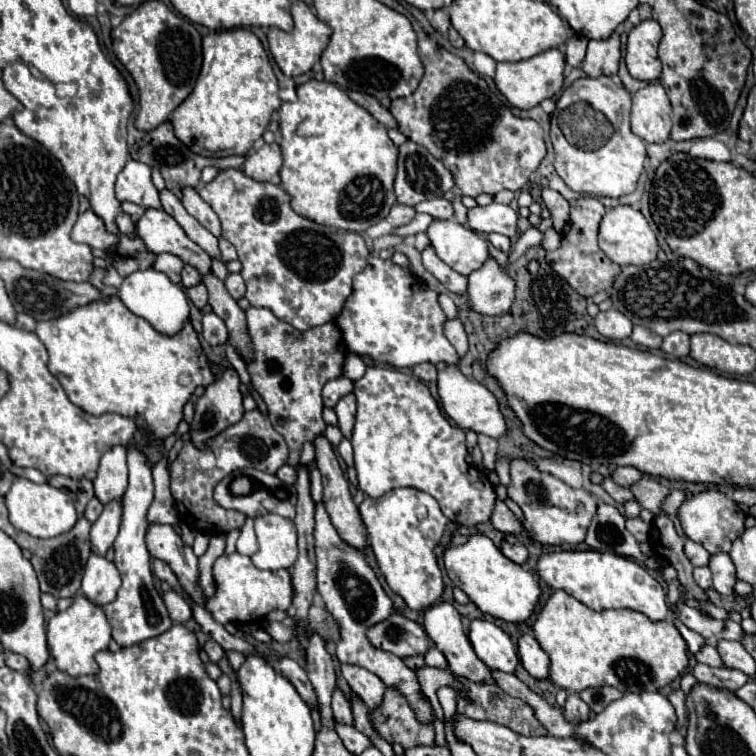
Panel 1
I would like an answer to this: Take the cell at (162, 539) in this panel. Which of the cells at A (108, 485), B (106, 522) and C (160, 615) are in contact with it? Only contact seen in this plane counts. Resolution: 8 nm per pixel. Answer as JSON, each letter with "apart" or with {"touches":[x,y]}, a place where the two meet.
{"A":"apart","B":"apart","C":{"touches":[146,543]}}

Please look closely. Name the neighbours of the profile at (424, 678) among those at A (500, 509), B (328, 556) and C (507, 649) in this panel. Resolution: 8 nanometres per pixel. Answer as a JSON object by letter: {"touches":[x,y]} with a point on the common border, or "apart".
{"A":"apart","B":{"touches":[425,696]},"C":"apart"}

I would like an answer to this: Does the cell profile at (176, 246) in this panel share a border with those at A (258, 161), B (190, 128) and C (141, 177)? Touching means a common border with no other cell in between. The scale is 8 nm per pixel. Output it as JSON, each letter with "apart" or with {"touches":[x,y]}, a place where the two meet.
{"A":"apart","B":"apart","C":{"touches":[153,207]}}

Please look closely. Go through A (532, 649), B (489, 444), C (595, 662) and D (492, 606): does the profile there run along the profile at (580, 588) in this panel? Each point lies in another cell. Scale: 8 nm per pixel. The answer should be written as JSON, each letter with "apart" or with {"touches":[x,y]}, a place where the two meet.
{"A":"apart","B":"apart","C":{"touches":[609,608]},"D":{"touches":[537,576]}}

